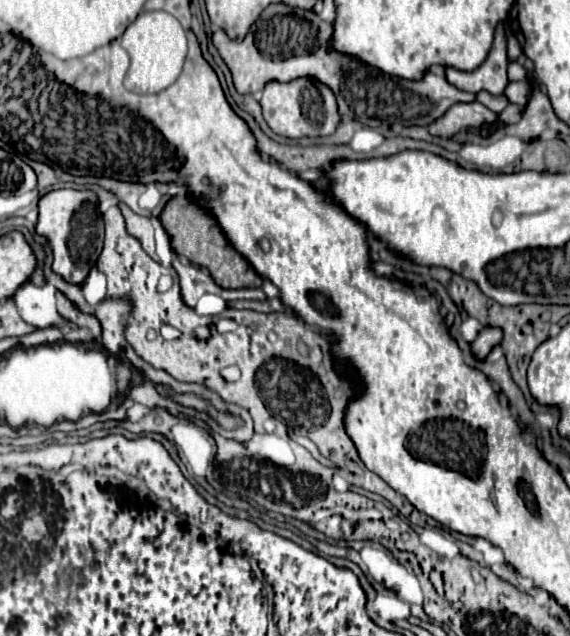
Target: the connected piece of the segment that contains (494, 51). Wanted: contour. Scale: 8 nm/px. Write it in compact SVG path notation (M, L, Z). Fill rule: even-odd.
M504 25L496 27L494 45L486 57L486 61L474 69L474 71L458 71L458 69L446 69L446 79L458 87L460 91L488 91L492 95L502 95L508 77L506 77L508 57L506 57L506 37L504 37Z

